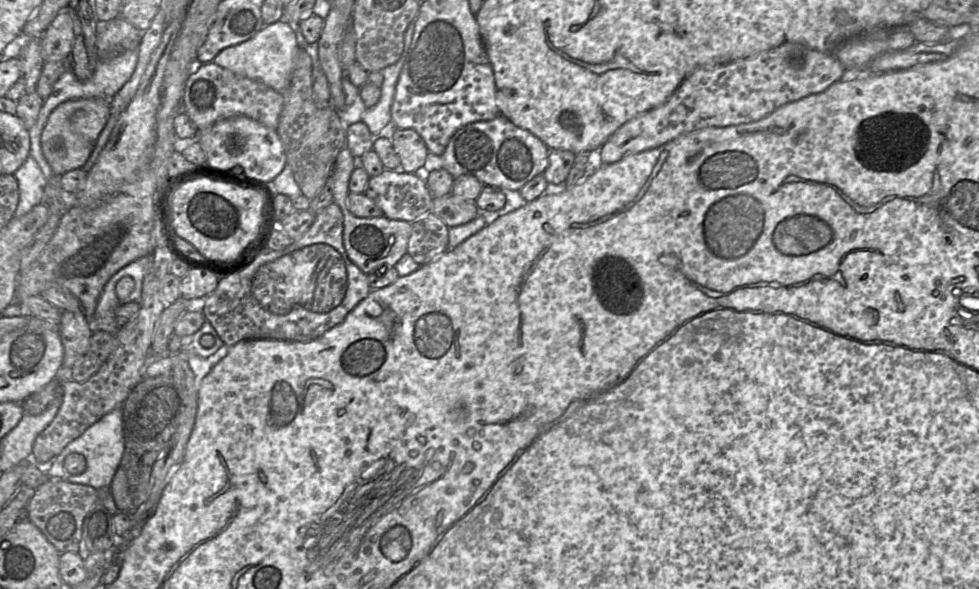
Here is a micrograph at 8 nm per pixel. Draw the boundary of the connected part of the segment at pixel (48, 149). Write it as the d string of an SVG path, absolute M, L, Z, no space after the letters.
M101 98L72 99L57 106L48 117L40 143L45 159L54 175L82 168L110 117L109 100Z

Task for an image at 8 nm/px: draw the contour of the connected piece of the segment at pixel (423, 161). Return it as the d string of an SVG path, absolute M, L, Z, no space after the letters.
M395 128L391 134L393 148L400 159L400 170L407 173L415 173L420 167L425 169L429 166L431 153L429 152L424 139L413 129Z

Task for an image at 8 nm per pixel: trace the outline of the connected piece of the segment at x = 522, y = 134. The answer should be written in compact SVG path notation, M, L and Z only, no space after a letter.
M502 115L493 120L477 121L459 128L438 158L438 166L454 178L475 176L484 186L503 191L520 190L548 166L549 148L531 132L519 128Z

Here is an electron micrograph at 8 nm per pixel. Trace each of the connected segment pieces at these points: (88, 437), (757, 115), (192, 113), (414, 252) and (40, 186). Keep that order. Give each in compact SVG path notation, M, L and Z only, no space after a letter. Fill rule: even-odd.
M121 407L114 408L101 419L87 428L79 437L70 442L54 460L45 467L50 479L63 479L70 483L91 486L95 489L109 487L124 453L124 436ZM71 453L82 454L87 466L83 473L70 475L64 468L64 460Z
M785 42L777 47L712 68L697 68L661 105L623 124L600 147L602 164L612 164L624 156L660 147L681 135L705 128L722 128L758 121L778 108L825 91L846 74L843 64L832 54Z
M194 61L194 67L186 79L181 101L184 111L195 124L198 131L210 127L219 120L236 116L246 116L264 126L277 129L284 98L264 83L235 74L222 68L213 61L201 63Z
M433 212L412 222L407 254L419 265L427 264L448 250L449 227Z
M30 155L16 170L14 176L19 187L19 201L14 217L22 217L34 206L43 202L44 189L48 180L36 160Z

